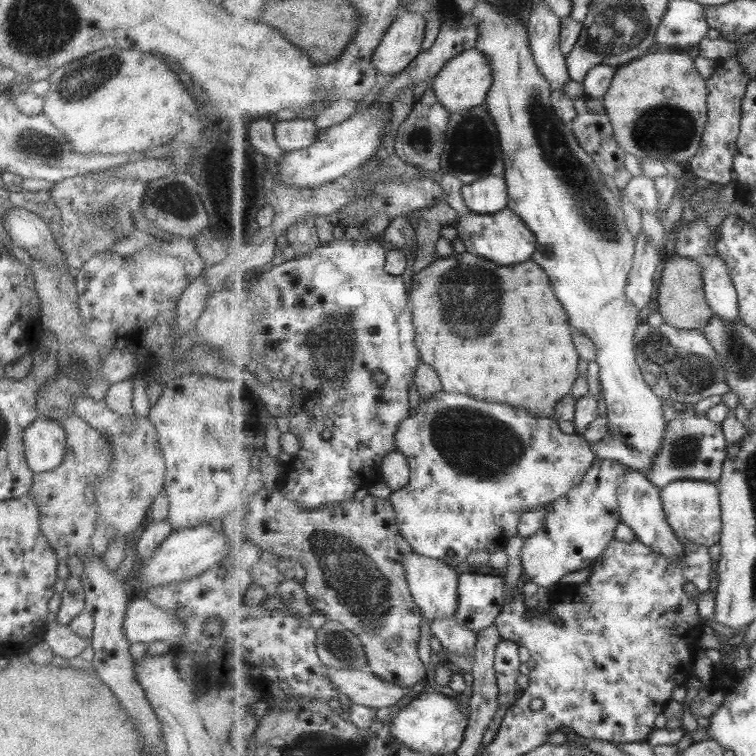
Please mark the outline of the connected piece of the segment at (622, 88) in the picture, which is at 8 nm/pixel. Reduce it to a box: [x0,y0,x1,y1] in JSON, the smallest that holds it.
[603,53,710,165]

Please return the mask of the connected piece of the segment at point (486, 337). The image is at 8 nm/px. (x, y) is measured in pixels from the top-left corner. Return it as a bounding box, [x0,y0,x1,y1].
[410,250,581,418]

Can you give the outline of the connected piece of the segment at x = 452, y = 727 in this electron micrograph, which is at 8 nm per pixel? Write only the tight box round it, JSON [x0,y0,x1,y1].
[392,691,469,754]

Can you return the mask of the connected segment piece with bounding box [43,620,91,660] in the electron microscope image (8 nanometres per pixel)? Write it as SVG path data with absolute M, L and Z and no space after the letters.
M56 620L45 623L43 642L47 643L54 655L72 660L91 642L90 639L77 637L68 625L59 624Z

